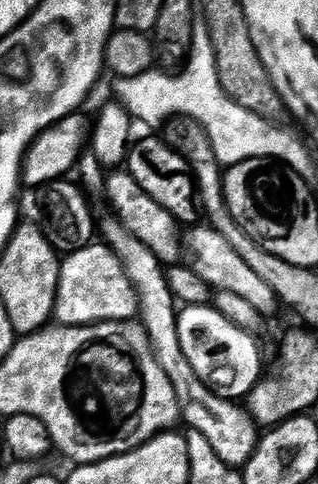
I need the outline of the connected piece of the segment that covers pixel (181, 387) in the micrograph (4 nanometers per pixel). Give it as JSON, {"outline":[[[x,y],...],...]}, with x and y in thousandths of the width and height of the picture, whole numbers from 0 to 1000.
{"outline":[[[340,440],[321,450],[314,444],[314,490],[330,490],[321,492],[327,506],[340,508],[355,519],[355,527],[387,545],[393,568],[431,597],[437,663],[453,674],[481,723],[494,731],[494,754],[525,769],[550,802],[557,822],[569,831],[579,870],[594,870],[616,895],[651,901],[657,915],[670,919],[670,932],[692,940],[698,955],[717,957],[726,967],[767,965],[789,940],[808,932],[814,911],[808,874],[796,870],[796,862],[767,837],[698,818],[654,789],[626,779],[613,760],[601,760],[601,744],[588,744],[575,727],[575,702],[563,694],[557,667],[563,626],[531,593],[522,552],[487,529],[487,521],[450,496],[437,496],[425,479],[412,479],[393,467],[365,440]]]}

